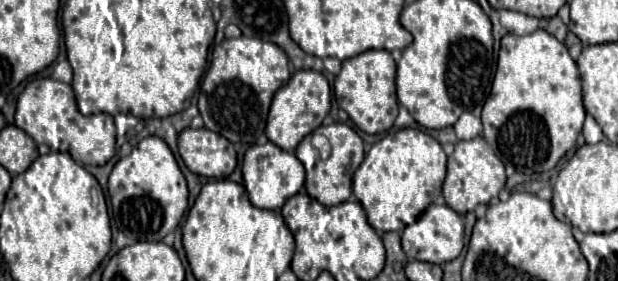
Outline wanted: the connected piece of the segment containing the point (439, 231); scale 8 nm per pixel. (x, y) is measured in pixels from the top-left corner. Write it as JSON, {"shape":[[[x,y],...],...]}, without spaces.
{"shape":[[[429,205],[427,213],[423,211],[423,215],[403,231],[401,243],[409,261],[417,259],[417,261],[427,261],[427,263],[437,263],[437,265],[453,261],[463,251],[463,245],[465,245],[463,219],[459,213],[455,213],[447,205]]]}

